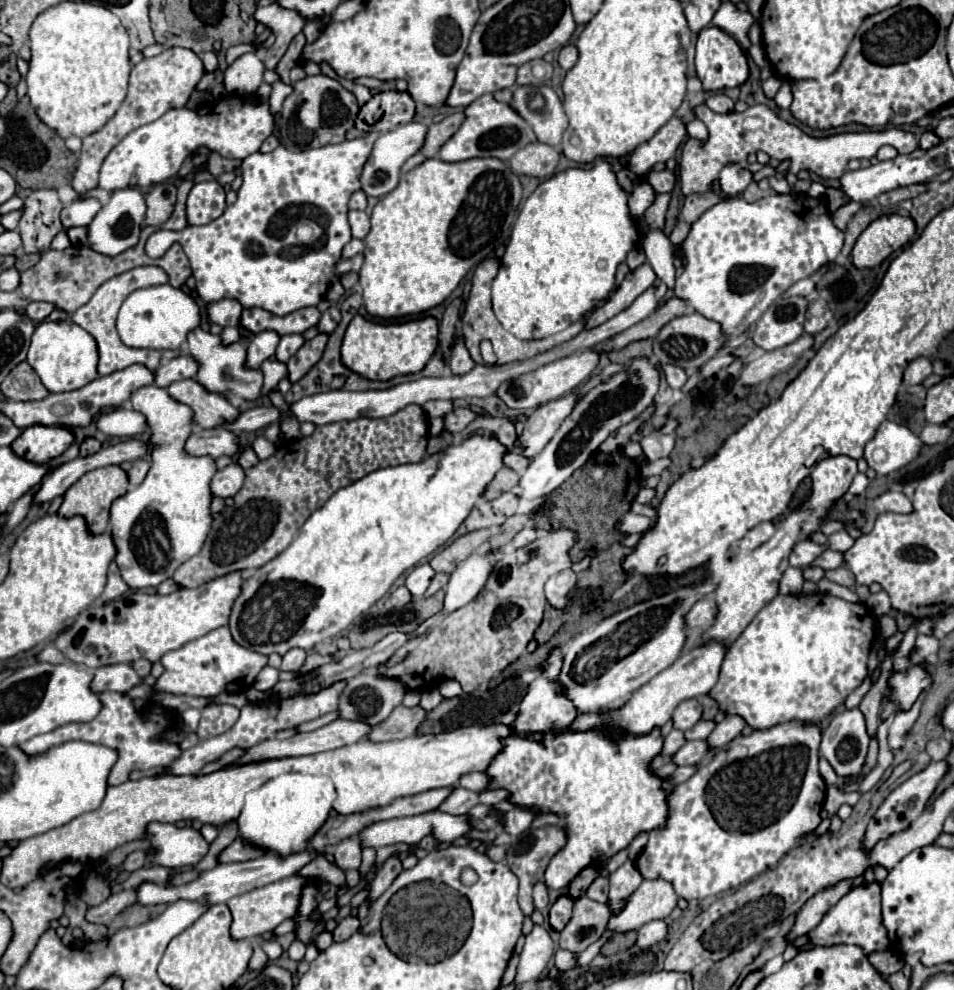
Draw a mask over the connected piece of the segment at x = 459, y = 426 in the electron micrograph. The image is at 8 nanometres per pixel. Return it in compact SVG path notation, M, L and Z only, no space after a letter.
M455 408L451 414L445 416L445 428L451 434L459 434L475 418L477 418L477 414L471 408Z

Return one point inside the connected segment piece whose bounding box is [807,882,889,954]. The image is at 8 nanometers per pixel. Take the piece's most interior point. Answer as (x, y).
(856, 919)

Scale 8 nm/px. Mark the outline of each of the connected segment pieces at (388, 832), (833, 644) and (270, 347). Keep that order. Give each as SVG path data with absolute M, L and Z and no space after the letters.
M425 812L419 816L407 816L407 818L395 818L377 822L369 828L365 828L359 834L361 846L387 846L387 844L419 844L423 836L433 834L437 842L453 842L459 836L463 836L467 830L471 830L471 824L467 822L467 816L451 816L443 812Z
M791 594L771 600L729 646L721 666L721 676L709 692L727 714L739 714L755 728L771 728L787 720L821 722L825 720L861 680L867 676L867 654L877 636L873 612L863 604L851 604L831 594Z
M259 332L253 334L247 344L247 360L245 366L251 370L259 370L265 360L275 356L275 348L279 344L277 332Z

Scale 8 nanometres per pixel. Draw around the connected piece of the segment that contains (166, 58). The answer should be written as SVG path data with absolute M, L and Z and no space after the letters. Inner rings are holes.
M169 48L163 54L155 58L143 58L137 66L133 66L131 78L129 78L129 92L121 108L117 110L117 114L101 130L83 138L83 150L81 150L81 156L73 174L73 182L71 182L73 188L81 194L95 188L101 162L111 152L111 148L119 144L135 128L155 122L157 118L161 118L165 112L173 108L183 108L191 92L195 90L197 82L201 80L201 76L203 76L201 58L187 48Z

